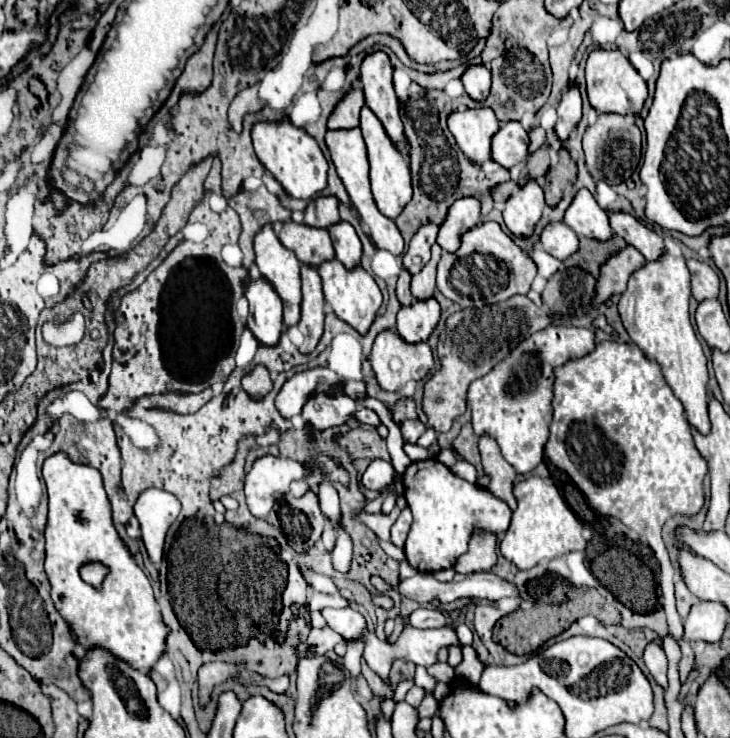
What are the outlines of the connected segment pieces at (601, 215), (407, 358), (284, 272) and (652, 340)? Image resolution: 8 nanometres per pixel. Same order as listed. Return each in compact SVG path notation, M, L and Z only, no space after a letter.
M581 188L575 194L569 208L565 210L563 222L579 236L587 236L595 240L607 240L613 236L607 212L597 204L597 200L587 188Z
M383 330L375 338L369 360L371 360L371 366L373 366L373 372L377 376L379 386L385 388L385 390L389 390L389 392L401 390L409 380L421 380L421 378L425 378L427 372L435 364L433 354L431 354L431 348L427 346L427 342L407 344L407 340L403 340L395 330Z
M265 224L261 228L261 232L255 234L255 262L261 270L261 276L265 276L273 288L277 290L277 294L283 300L283 322L285 326L295 326L299 322L299 304L301 304L301 278L299 278L299 260L295 260L295 252L291 252L289 248L283 248L283 244L279 244L277 234L273 232L271 224Z
M663 252L659 260L645 262L643 268L631 274L627 290L619 300L619 316L631 340L641 346L651 360L659 362L667 384L685 406L689 424L693 424L701 434L707 434L707 358L689 322L689 298L691 288L685 258L675 258L669 252Z

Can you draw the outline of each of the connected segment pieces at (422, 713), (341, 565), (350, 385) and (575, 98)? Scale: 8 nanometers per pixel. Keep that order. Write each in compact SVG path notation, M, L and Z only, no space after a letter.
M433 695L426 696L417 707L420 718L433 717L438 711L438 704Z
M343 530L335 532L337 532L337 544L333 548L333 566L339 572L347 572L351 562L351 538Z
M345 380L345 386L339 386L347 396L351 398L359 398L365 394L365 384L363 382L353 382L353 380Z
M569 84L557 104L557 124L555 132L559 134L561 140L569 138L569 132L573 126L579 124L581 120L581 94L577 84Z

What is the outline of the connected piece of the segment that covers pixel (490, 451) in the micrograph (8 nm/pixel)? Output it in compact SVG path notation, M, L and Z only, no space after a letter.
M481 436L479 438L479 450L481 450L481 462L483 462L483 470L491 476L491 484L489 490L503 498L511 510L515 510L515 498L513 498L513 482L515 482L515 468L511 468L511 464L507 464L507 460L503 460L503 454L499 452L499 446L495 444L495 440L491 440L491 436Z

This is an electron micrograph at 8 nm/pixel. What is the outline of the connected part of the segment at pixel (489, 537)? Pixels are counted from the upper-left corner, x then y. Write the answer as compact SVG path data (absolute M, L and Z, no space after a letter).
M481 532L473 534L467 554L463 554L455 564L455 572L469 574L489 570L497 562L495 544L497 544L495 534L481 534Z

